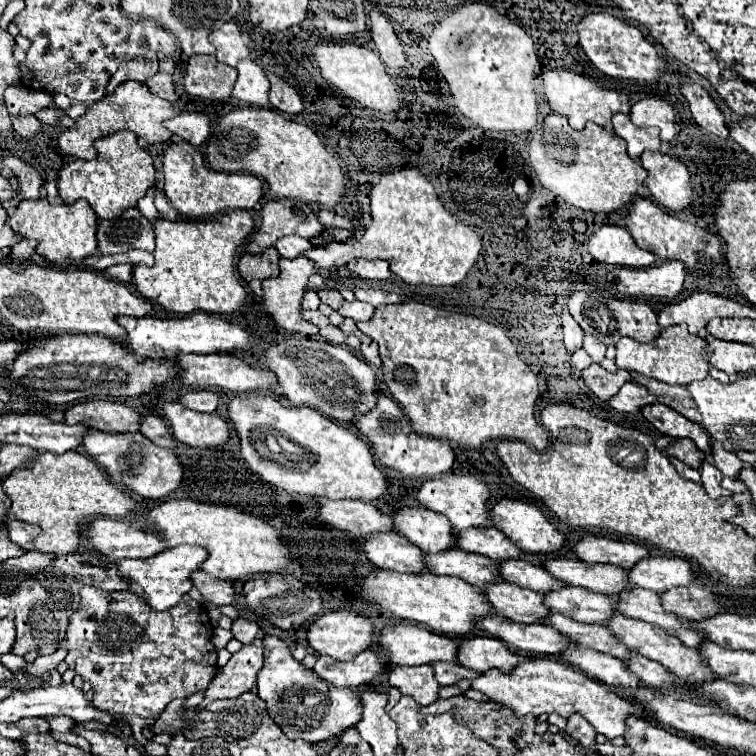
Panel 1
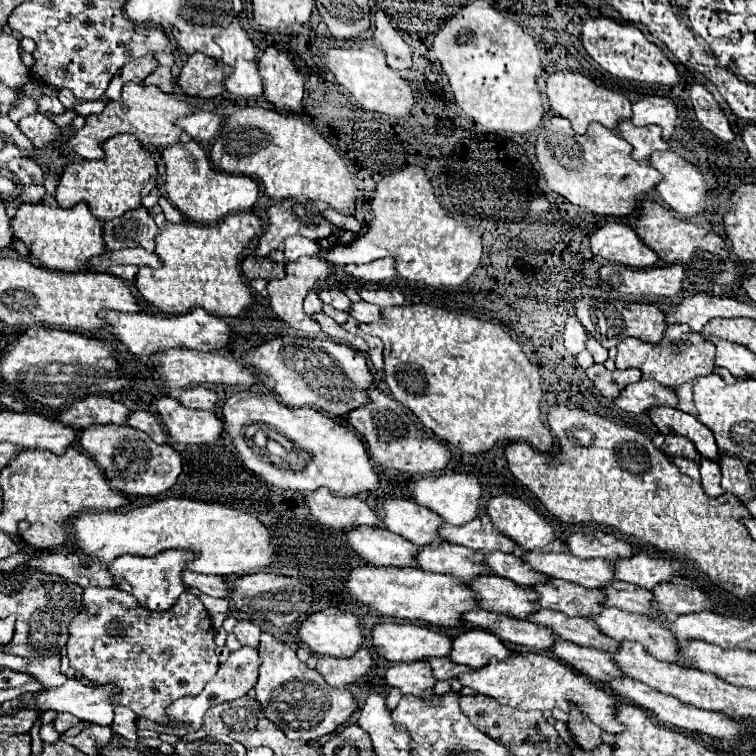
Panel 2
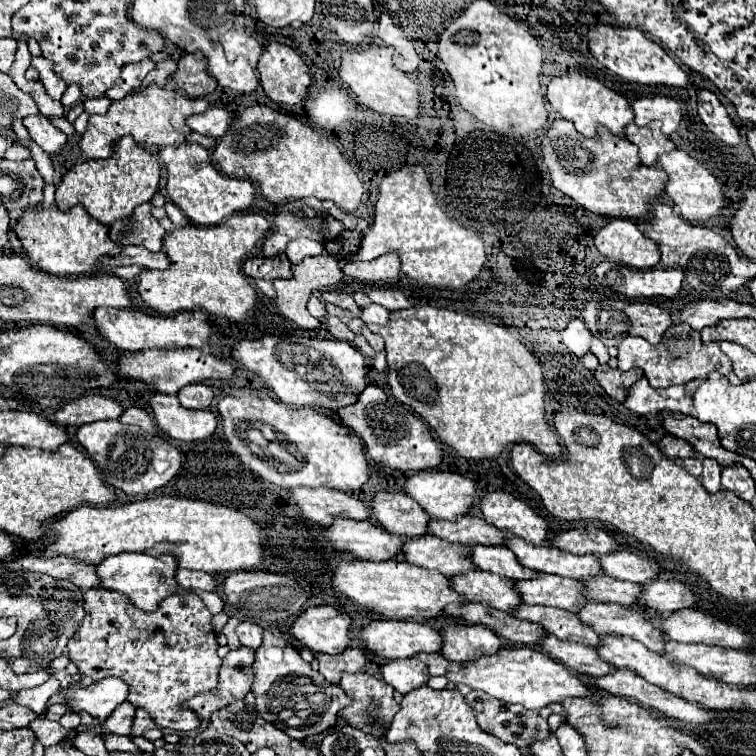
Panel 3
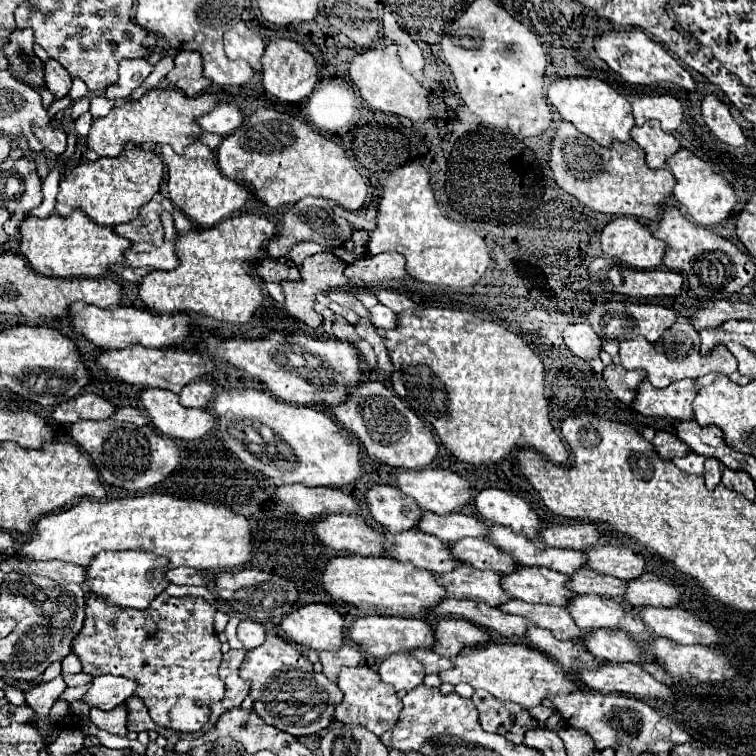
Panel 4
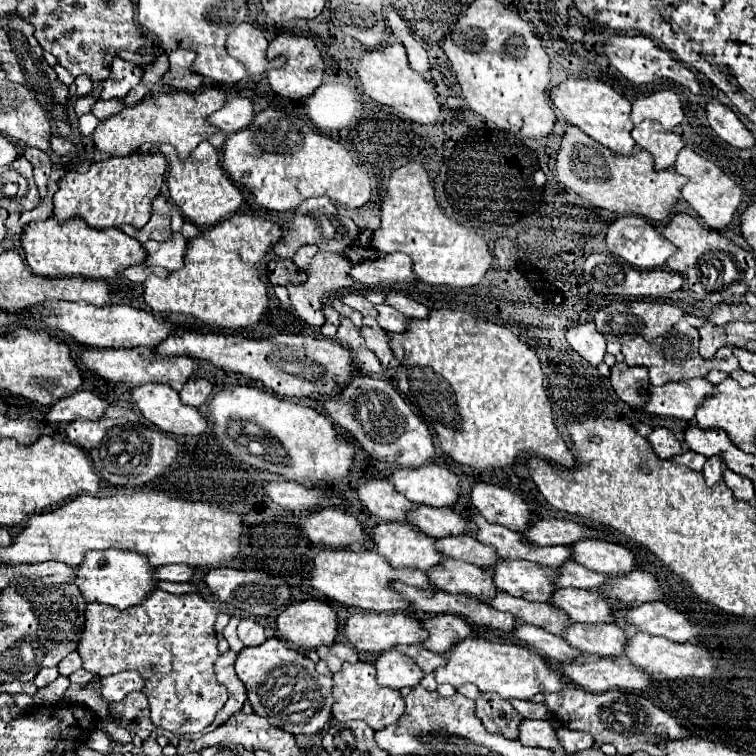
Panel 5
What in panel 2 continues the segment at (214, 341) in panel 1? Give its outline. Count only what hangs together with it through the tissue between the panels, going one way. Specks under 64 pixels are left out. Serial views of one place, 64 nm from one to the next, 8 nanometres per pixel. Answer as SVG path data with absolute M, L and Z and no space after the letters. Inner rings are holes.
M194 308L188 314L176 314L176 316L154 316L146 312L116 312L116 310L104 310L100 312L104 320L110 326L112 336L124 344L134 358L142 360L148 358L152 352L162 352L168 348L190 348L190 350L200 350L200 352L212 352L216 348L222 348L228 338L230 338L230 328L224 320L204 312L202 308Z

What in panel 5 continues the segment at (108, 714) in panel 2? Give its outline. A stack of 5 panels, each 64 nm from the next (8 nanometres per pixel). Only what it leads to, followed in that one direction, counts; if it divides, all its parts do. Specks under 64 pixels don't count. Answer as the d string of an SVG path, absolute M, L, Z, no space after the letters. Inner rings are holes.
M124 670L124 672L112 674L112 676L100 678L100 684L102 684L102 696L104 696L108 702L118 702L118 700L122 700L128 692L138 692L138 690L142 690L144 684L146 684L146 680L144 680L142 674L136 672L136 670Z

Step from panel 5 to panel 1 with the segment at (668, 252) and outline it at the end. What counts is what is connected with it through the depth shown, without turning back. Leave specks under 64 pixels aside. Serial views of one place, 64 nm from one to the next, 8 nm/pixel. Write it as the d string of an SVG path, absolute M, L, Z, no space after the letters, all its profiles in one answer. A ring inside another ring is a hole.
M604 224L598 232L594 232L588 242L588 250L594 260L616 266L646 268L656 262L656 256L648 250L642 250L624 226L614 224Z

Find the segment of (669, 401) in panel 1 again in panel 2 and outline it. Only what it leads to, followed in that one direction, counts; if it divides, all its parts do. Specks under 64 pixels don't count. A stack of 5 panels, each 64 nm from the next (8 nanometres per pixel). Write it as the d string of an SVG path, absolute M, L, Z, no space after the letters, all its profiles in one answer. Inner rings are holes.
M682 384L680 388L676 388L676 392L680 392L680 410L688 412L688 414L696 414L696 408L692 404L692 384Z

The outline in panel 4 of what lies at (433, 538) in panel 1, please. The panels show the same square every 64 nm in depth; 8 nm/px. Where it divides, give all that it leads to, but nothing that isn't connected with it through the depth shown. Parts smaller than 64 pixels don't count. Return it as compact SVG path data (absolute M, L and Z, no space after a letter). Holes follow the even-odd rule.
M374 484L370 490L366 490L364 498L374 520L386 530L404 532L408 528L418 526L422 510L410 496L404 496L398 488Z

